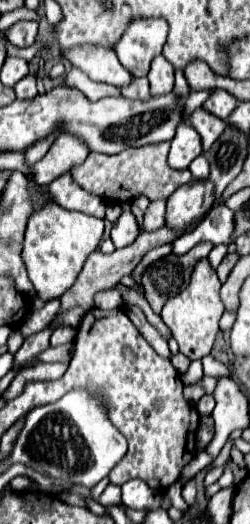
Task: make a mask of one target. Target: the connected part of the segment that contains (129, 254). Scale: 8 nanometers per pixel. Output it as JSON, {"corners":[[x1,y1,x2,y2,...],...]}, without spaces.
{"corners":[[203,218,195,220,195,222,193,222,191,226,187,226,187,230,183,230,183,232,175,232,175,230,171,230,169,226,163,226,163,228,155,230,155,232,145,232,145,230,143,230,143,232,135,238,133,244,129,244,129,246,125,246,125,248,121,248,121,250,115,250,113,254,101,254,99,250,91,252,91,256,87,258,87,262,85,262,81,274,77,276,77,282,71,286,71,290,67,290,67,292,61,296,61,308,59,308,59,312,57,312,57,318,61,318,63,312,67,312,67,310,71,310,71,308,75,308,75,306,93,306,93,296,95,296,99,290,115,288,123,276,127,276,127,274,133,272,133,268,141,262,141,258,143,258,149,250,153,250,153,248,157,248,157,246,163,246,163,244,171,244,171,242,173,242,175,238,179,238,181,234,191,232,191,228,195,228,195,224,199,224,201,220,203,220]]}

